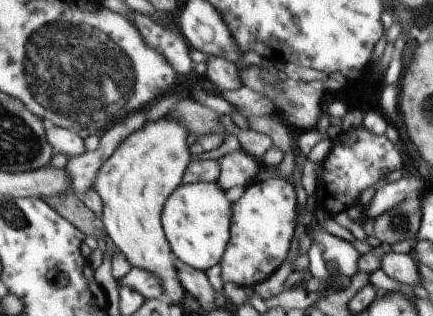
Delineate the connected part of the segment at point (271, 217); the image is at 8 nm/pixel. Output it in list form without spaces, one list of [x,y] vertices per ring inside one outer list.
[[[273,177],[264,181],[255,181],[248,185],[240,199],[233,203],[231,242],[220,262],[222,280],[235,282],[235,284],[243,287],[253,286],[253,284],[267,280],[287,260],[295,230],[297,230],[297,192],[295,192],[291,178]]]

